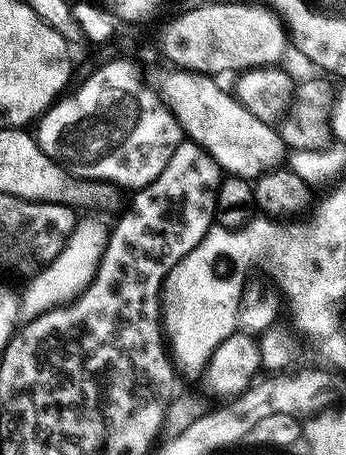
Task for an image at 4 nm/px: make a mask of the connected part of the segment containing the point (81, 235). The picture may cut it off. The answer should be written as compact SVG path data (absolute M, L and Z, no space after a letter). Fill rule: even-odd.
M85 214L78 219L73 232L67 238L63 250L46 268L42 268L35 276L28 277L25 289L19 292L19 316L22 321L28 322L36 319L53 308L64 308L72 304L85 287L93 282L97 267L101 264L101 256L105 252L103 243L103 228L97 214Z

